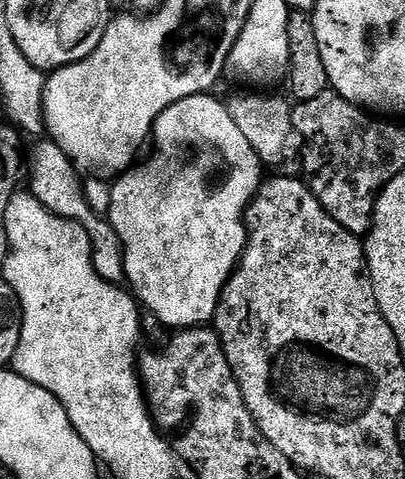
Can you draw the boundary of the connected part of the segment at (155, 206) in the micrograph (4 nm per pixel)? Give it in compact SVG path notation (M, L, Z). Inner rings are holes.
M205 93L180 99L163 111L154 120L152 145L153 141L154 154L113 182L108 218L123 243L126 281L141 308L154 313L170 331L206 327L213 322L220 295L246 251L246 211L264 180L264 163L236 127L229 108Z

